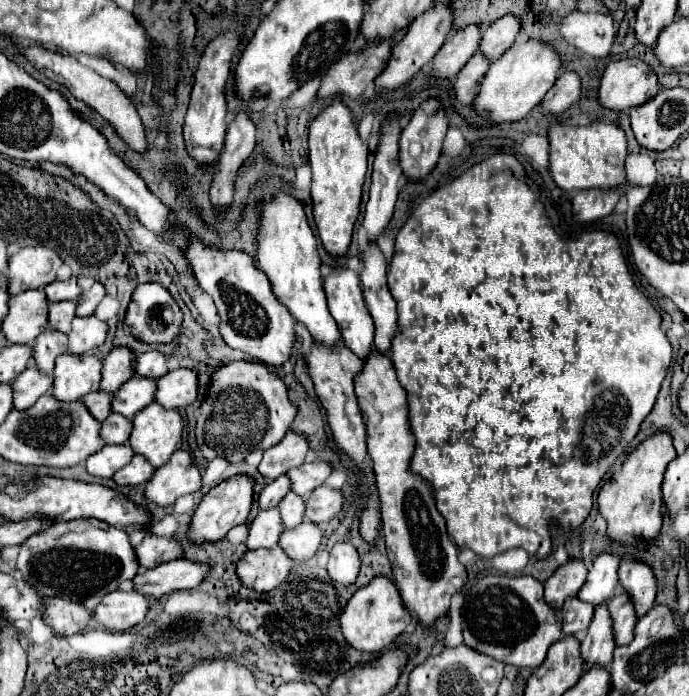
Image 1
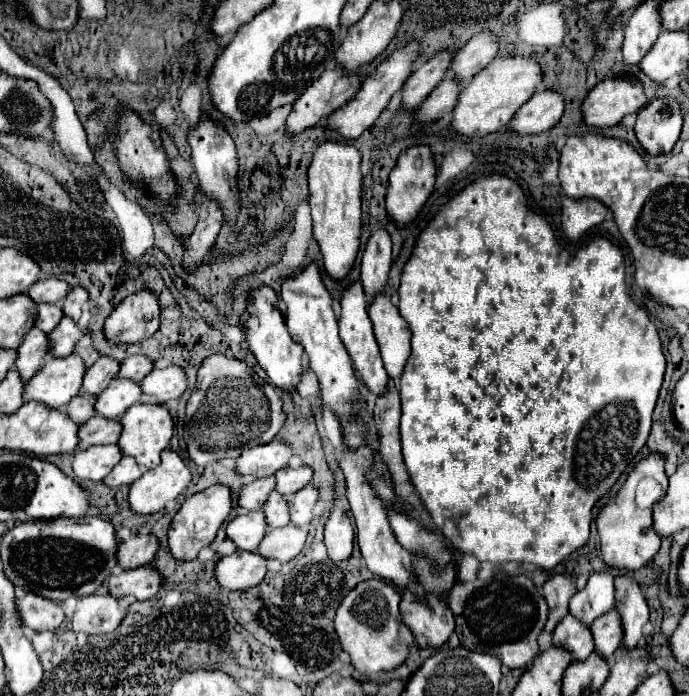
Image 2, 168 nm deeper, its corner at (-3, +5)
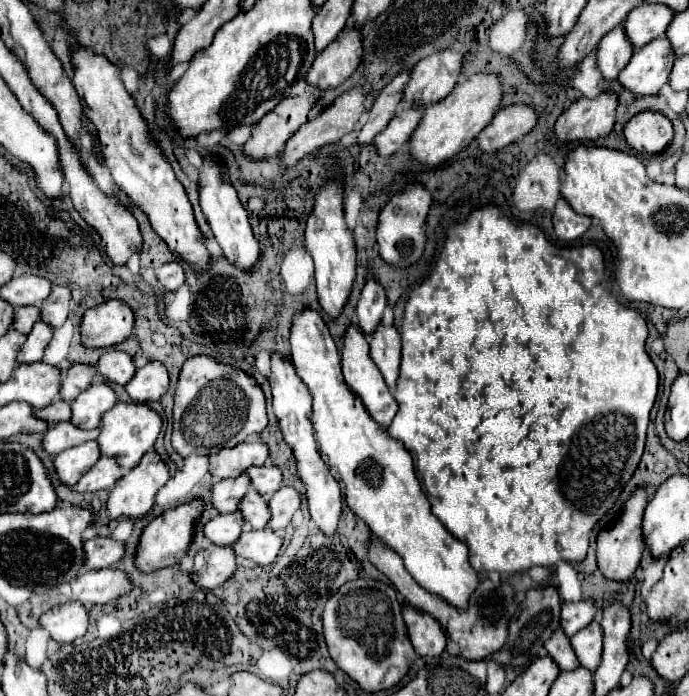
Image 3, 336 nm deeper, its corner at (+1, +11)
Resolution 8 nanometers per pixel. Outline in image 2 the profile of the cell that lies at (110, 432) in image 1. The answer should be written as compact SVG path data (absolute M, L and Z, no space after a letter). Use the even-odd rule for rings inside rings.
M92 417L88 423L78 427L78 447L88 449L92 445L108 445L116 443L120 437L120 421L110 421L110 419L98 419Z

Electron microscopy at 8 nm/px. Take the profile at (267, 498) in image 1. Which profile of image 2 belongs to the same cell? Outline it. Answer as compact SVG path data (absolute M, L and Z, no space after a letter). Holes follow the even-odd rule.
M272 477L254 479L252 483L248 483L240 489L238 507L246 509L246 511L260 511L260 507L264 505L264 499L268 497L268 493L272 489L274 489L274 479Z

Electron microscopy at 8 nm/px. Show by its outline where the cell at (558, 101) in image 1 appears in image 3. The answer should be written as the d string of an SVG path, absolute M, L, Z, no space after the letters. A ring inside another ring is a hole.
M510 105L496 113L492 123L478 135L480 149L494 153L512 141L522 139L538 123L538 113L530 105Z

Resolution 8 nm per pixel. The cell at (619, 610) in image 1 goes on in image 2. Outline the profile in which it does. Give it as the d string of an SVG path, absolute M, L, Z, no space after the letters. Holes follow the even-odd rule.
M616 609L608 611L608 615L596 619L592 623L592 637L594 637L594 651L602 655L606 661L612 661L614 651L620 647L622 629L620 629L620 617L616 615Z

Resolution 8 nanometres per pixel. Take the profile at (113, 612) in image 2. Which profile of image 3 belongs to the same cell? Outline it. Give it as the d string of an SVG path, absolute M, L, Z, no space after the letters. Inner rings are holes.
M70 601L58 607L52 607L40 617L40 625L46 627L52 639L60 643L72 643L78 637L84 637L88 629L88 609L78 601Z

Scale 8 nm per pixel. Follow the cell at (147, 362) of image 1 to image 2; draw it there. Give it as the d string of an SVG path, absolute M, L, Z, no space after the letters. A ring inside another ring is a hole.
M134 355L134 357L128 357L120 363L120 371L118 371L118 379L130 379L134 383L140 383L150 371L154 369L154 363L144 357L144 355Z

